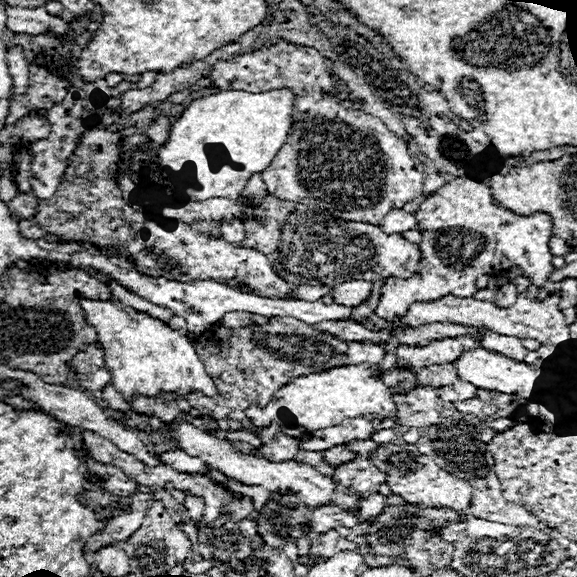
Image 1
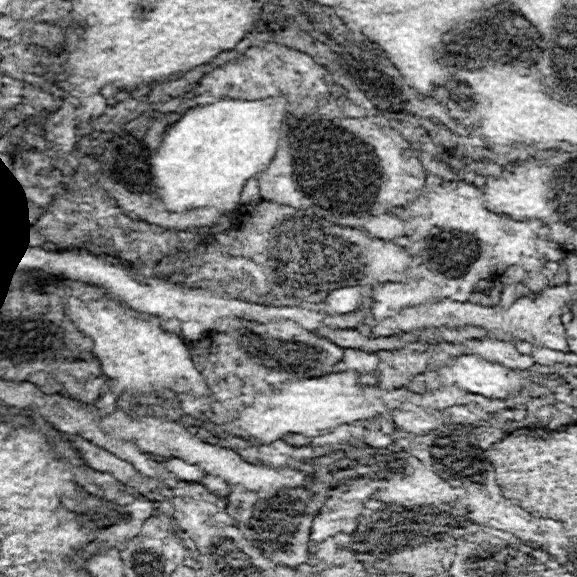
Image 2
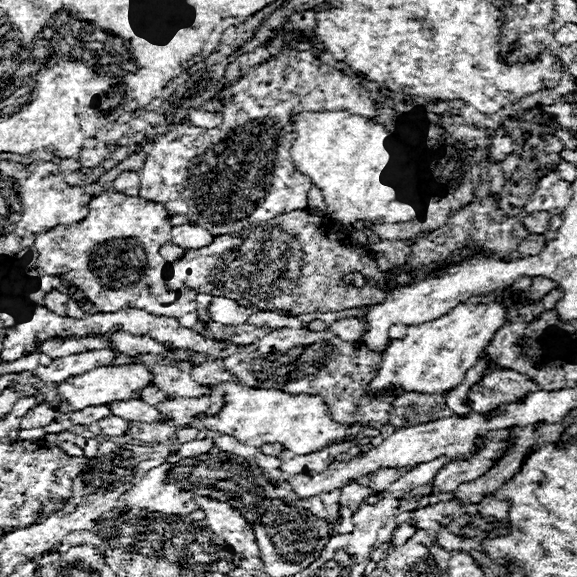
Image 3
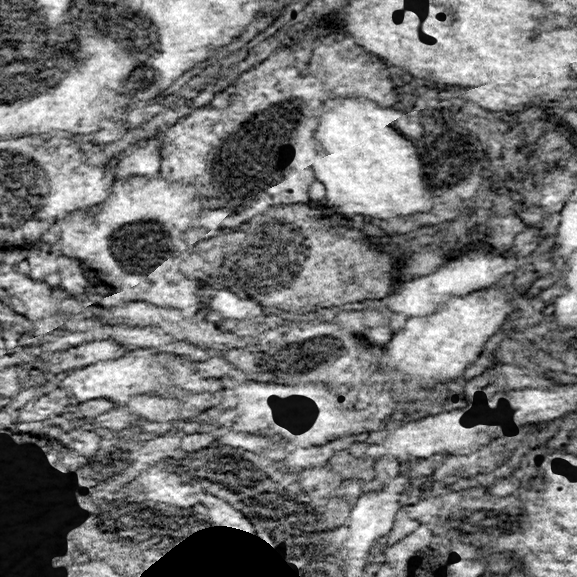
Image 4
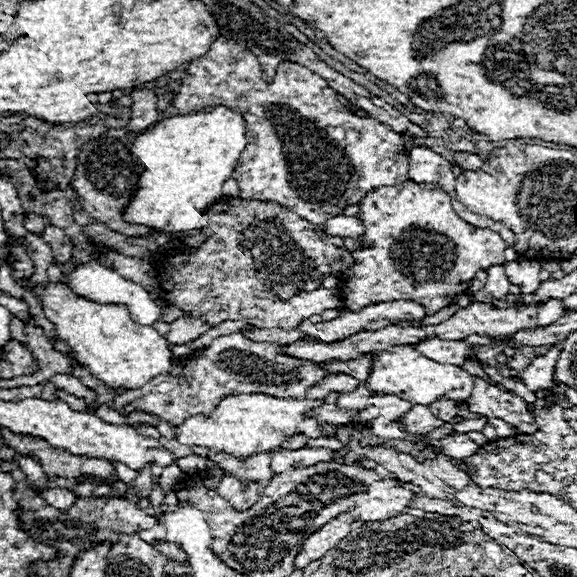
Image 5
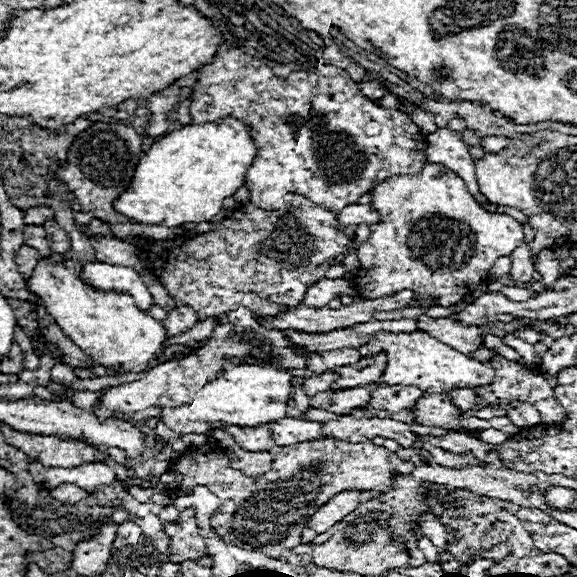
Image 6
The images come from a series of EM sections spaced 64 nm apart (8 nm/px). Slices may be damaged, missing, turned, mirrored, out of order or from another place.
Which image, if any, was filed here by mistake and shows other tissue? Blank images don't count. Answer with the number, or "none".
none

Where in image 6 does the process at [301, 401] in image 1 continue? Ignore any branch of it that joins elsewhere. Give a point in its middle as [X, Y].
[246, 396]

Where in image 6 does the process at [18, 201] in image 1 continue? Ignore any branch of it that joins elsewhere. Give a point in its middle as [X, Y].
[34, 216]

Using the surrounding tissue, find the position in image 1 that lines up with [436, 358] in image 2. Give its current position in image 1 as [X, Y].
[439, 352]

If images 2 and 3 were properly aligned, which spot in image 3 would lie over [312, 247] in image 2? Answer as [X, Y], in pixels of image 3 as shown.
[254, 258]

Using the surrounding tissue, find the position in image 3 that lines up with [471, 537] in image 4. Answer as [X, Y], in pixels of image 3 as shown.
[472, 542]

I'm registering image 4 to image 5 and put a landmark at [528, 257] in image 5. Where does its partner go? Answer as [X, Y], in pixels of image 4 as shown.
[39, 246]

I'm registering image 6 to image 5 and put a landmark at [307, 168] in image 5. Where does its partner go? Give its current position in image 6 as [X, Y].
[327, 158]

